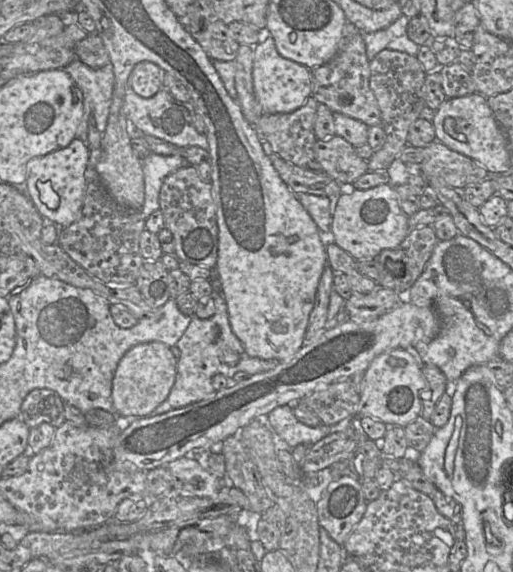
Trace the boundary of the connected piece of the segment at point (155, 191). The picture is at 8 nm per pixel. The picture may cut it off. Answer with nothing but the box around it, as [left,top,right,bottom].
[140,152,188,218]

